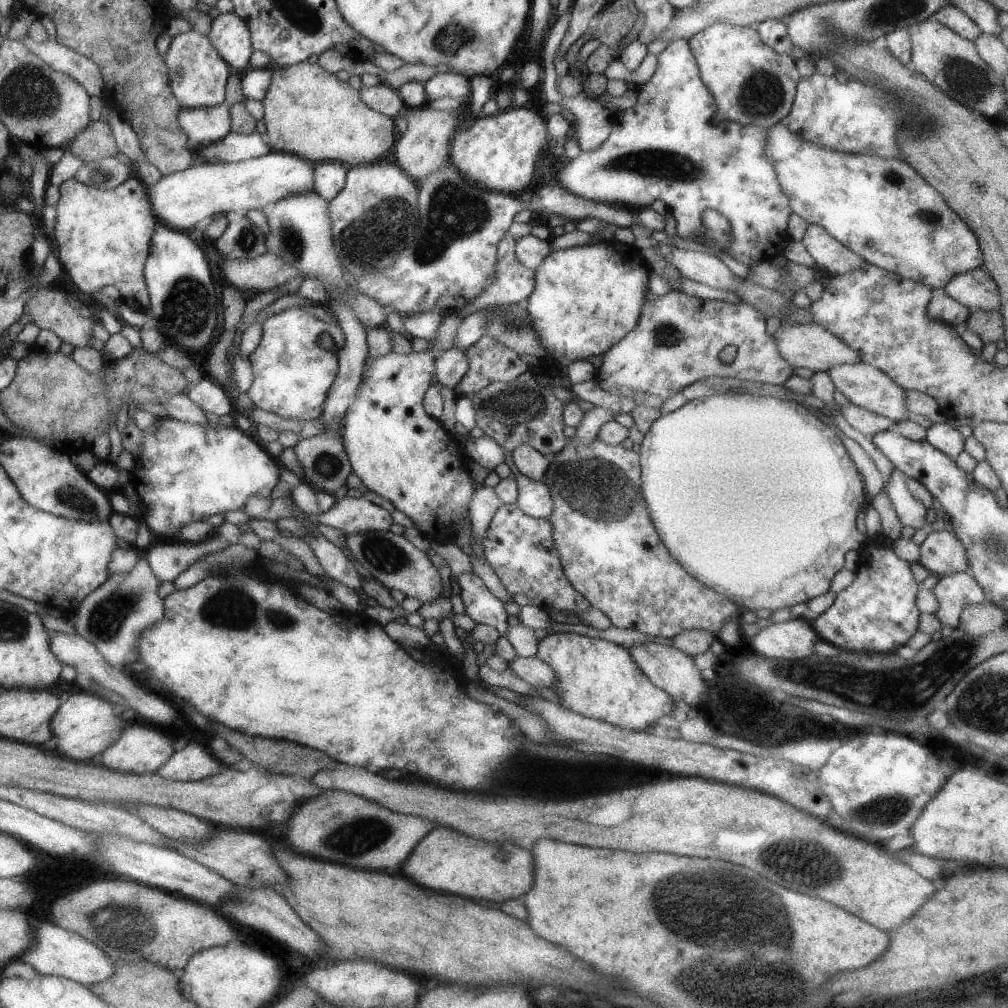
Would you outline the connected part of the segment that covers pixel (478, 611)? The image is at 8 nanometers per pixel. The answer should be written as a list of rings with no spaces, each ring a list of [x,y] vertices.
[[[459,573],[456,577],[460,586],[460,597],[466,608],[465,614],[474,623],[489,625],[500,636],[505,636],[508,614],[505,613],[503,603],[487,590],[475,573]]]

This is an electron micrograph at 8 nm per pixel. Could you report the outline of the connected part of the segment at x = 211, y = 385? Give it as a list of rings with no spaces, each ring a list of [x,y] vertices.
[[[211,378],[199,379],[195,386],[186,390],[189,400],[192,400],[204,413],[210,412],[223,416],[231,412],[231,398],[227,390],[218,386]]]

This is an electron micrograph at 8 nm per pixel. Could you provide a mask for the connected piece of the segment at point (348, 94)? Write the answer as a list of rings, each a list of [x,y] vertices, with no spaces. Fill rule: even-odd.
[[[303,61],[286,67],[272,67],[270,85],[262,98],[262,121],[266,126],[265,143],[273,150],[301,157],[310,163],[333,161],[347,168],[372,163],[383,158],[392,148],[398,135],[391,117],[371,110],[362,100],[360,92],[347,81],[323,70],[318,63]]]

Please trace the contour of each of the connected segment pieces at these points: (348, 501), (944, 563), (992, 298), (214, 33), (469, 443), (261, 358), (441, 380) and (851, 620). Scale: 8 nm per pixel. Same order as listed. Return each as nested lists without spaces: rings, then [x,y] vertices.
[[[346,495],[342,498],[335,499],[332,506],[325,511],[324,513],[319,513],[318,515],[305,515],[302,512],[302,515],[305,518],[308,518],[310,521],[313,521],[315,524],[321,525],[329,525],[330,527],[335,527],[341,530],[341,532],[347,533],[360,533],[360,532],[367,532],[367,531],[387,531],[389,526],[391,526],[392,518],[391,515],[385,511],[385,509],[364,500],[363,497],[360,498],[351,498],[347,497]]]
[[[948,527],[942,531],[927,529],[927,536],[918,549],[917,562],[934,575],[942,577],[969,571],[965,549]]]
[[[983,268],[955,275],[939,292],[950,296],[970,310],[1000,312],[998,286]]]
[[[219,13],[210,21],[206,37],[231,72],[242,74],[248,68],[253,51],[250,32],[235,13]]]
[[[485,435],[478,438],[467,437],[463,450],[469,456],[470,462],[477,462],[479,466],[484,466],[490,471],[499,463],[509,461],[509,454],[495,440]]]
[[[295,306],[268,316],[262,323],[262,333],[257,348],[248,354],[253,369],[251,386],[246,390],[253,406],[272,412],[284,419],[310,421],[319,419],[323,412],[324,402],[329,387],[336,379],[338,356],[331,350],[321,348],[317,343],[319,334],[329,334],[333,346],[340,350],[344,345],[342,330],[337,324],[328,324],[313,317],[303,307]]]
[[[451,347],[434,360],[434,380],[445,388],[455,392],[456,384],[460,382],[469,368],[465,349]]]
[[[875,544],[873,548],[877,548],[874,558],[863,558],[858,563],[857,570],[853,572],[853,582],[845,590],[836,593],[833,604],[823,614],[810,617],[810,620],[819,640],[837,648],[856,653],[893,653],[916,631],[920,612],[915,597],[919,583],[911,574],[910,563],[897,558],[893,549],[883,544]]]

